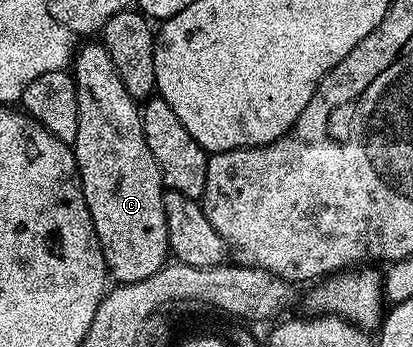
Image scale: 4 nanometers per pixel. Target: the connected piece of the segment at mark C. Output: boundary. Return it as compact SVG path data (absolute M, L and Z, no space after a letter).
M84 42L75 49L70 71L78 94L78 138L74 145L80 185L94 222L109 277L121 284L150 278L170 256L164 179L142 134L141 105L122 86L103 43Z

